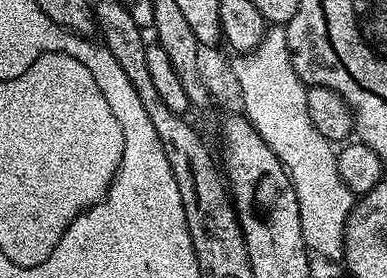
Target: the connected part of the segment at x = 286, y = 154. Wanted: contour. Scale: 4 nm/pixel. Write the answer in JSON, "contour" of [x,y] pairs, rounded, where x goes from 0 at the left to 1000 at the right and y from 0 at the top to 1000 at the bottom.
{"contour":[[[687,101],[674,151],[654,180],[605,201],[597,230],[618,284],[628,417],[654,446],[680,514],[711,543],[762,673],[791,892],[832,928],[879,935],[889,914],[894,788],[915,745],[917,701],[881,651],[863,525],[814,471],[793,414],[793,313],[752,227],[734,101]]]}

